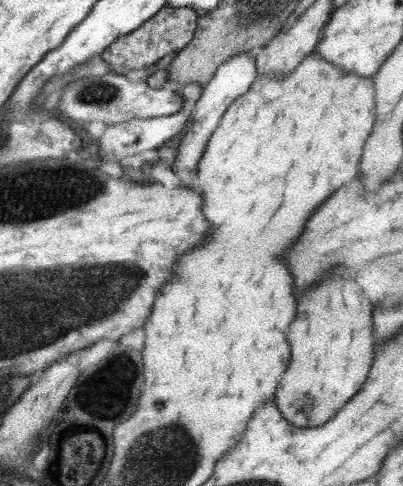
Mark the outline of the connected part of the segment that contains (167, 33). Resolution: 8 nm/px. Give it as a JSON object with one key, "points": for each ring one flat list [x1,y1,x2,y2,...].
{"points":[[165,5,133,32,121,34,105,50,101,50,101,60,107,64,109,73,113,75,125,75,130,70,141,70,155,65,159,58,171,52,178,53,193,38,196,20,195,11,190,8,171,8]]}

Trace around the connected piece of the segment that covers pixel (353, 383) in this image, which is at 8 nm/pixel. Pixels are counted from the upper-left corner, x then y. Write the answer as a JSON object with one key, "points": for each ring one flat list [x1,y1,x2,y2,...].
{"points":[[339,268,339,274,341,274,341,276,333,276,333,274,325,276,317,286,313,286,313,288,309,288,307,292,301,294,301,298,299,298,299,302,297,302,296,316,289,324,287,334,285,334,285,339,287,339,287,343,289,343,289,362,279,379,273,398,275,406,279,409,279,413,281,413,281,417,296,427,311,428,321,426,323,423,329,421,329,418,335,415,337,410,341,409,341,407,361,389,371,368,374,357,373,341,375,341,372,331,373,310,371,304,369,304,367,298,361,298,361,290,357,290,357,284,355,284,349,276,345,276,345,274,341,272,341,268]]}

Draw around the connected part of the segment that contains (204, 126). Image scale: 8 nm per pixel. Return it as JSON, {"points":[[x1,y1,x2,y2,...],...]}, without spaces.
{"points":[[254,51,241,52,241,54,229,56,222,66,217,67,217,70,211,76,211,80,202,87,201,94,194,104,193,123,187,129,187,133,181,137,179,147,177,147,177,155,175,155,175,161,173,161,173,167,171,167,173,174,181,180,182,186,191,188,191,178,197,174,197,164,206,148,209,136,217,128,223,112,227,110,229,103,233,102,233,98,245,94,245,91,253,84,257,76,256,70]]}

